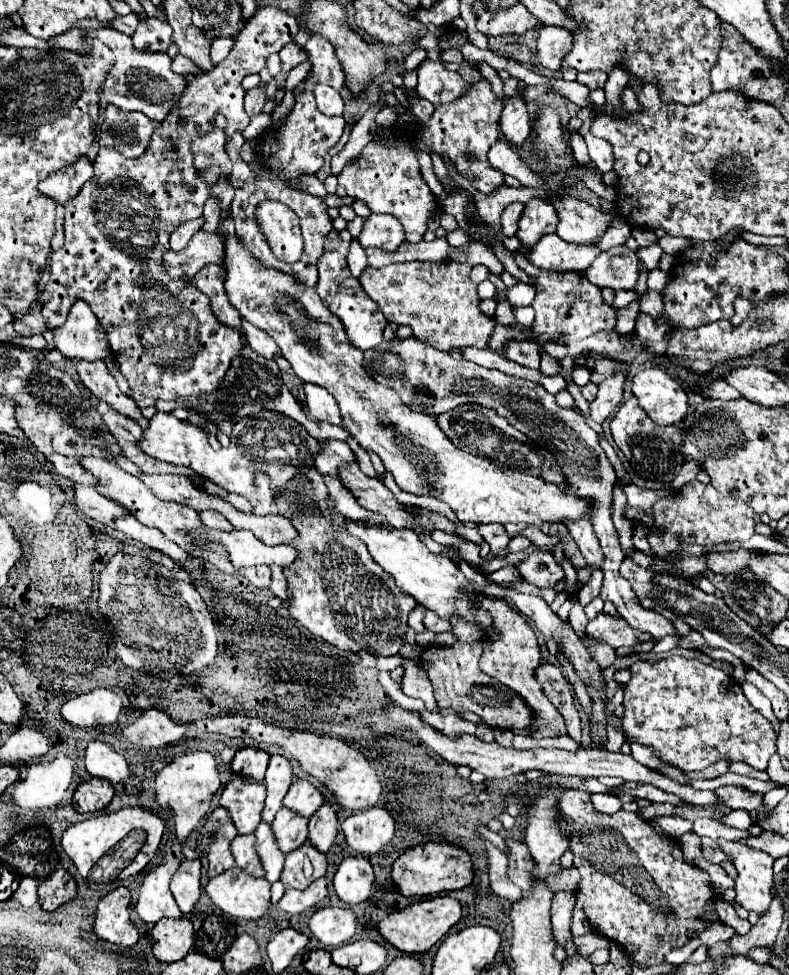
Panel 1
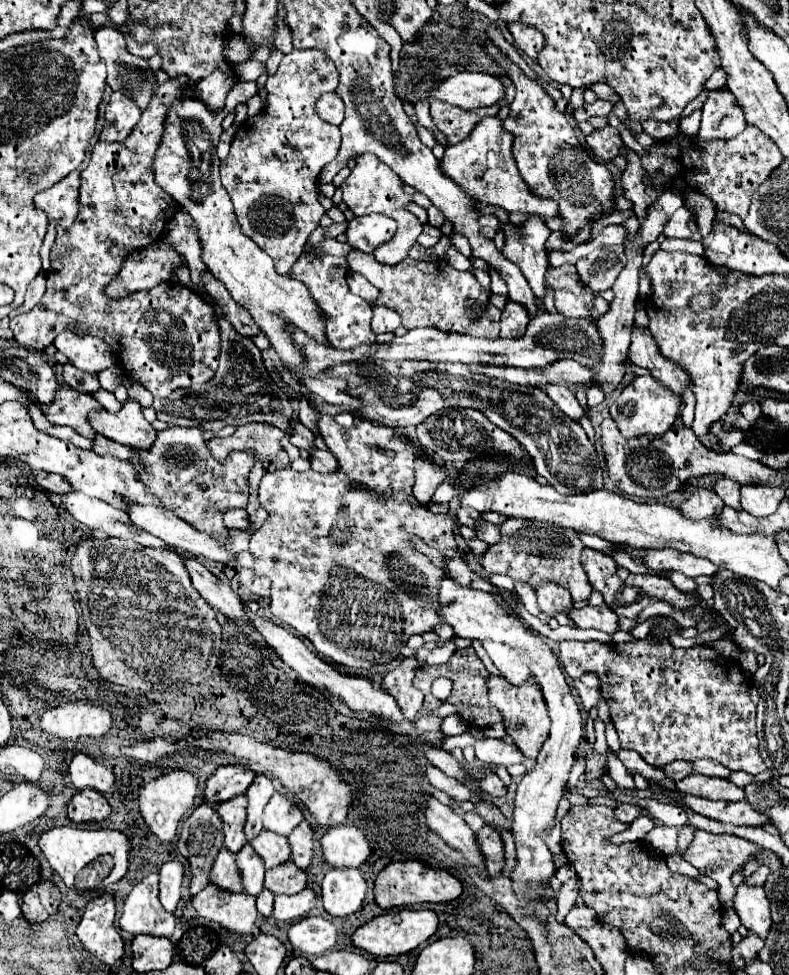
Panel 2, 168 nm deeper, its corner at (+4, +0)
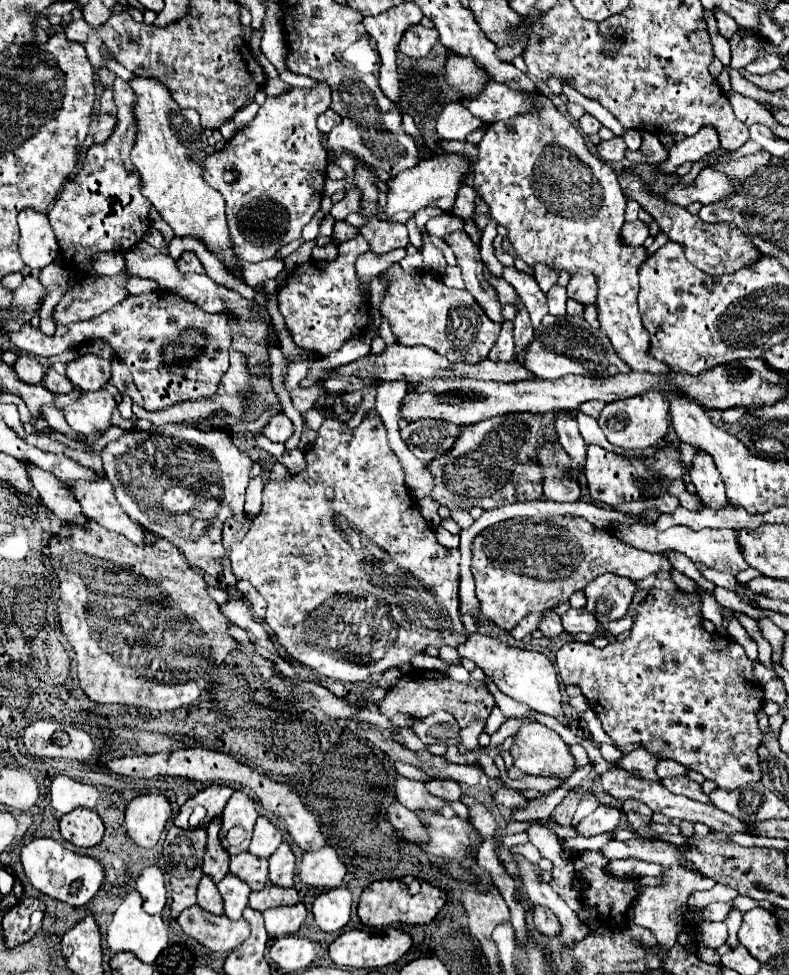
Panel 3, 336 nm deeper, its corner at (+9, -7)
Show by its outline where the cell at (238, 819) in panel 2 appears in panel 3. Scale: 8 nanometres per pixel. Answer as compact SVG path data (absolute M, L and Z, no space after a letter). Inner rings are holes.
M219 818L207 826L207 850L203 858L203 872L211 876L215 884L229 872L229 854L221 848L221 842L217 836L219 828L221 828Z

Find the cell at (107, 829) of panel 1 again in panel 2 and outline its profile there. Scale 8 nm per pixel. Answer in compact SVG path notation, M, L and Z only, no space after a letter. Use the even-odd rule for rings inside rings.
M56 827L42 835L40 849L44 851L50 867L64 879L64 883L74 889L74 877L82 865L88 865L94 861L94 857L100 857L102 853L110 853L112 857L118 853L132 853L132 841L124 831L116 829L104 829L104 827Z

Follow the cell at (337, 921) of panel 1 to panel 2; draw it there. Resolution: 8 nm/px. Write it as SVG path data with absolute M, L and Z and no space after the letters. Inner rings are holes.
M312 915L296 921L288 931L288 939L298 953L316 957L336 945L338 929L330 919L322 915Z

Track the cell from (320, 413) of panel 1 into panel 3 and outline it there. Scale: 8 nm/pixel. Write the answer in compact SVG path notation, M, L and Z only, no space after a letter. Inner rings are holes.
M327 418L317 432L317 442L307 450L305 454L307 466L297 474L301 480L291 480L293 484L289 486L289 480L283 484L269 480L263 490L263 510L261 514L253 520L251 532L245 534L245 538L229 548L229 560L233 574L237 578L249 580L253 588L265 598L267 602L267 614L265 622L269 624L271 632L275 634L277 642L285 648L285 652L297 660L299 664L315 670L321 676L341 680L341 682L361 682L369 680L369 676L377 672L385 672L389 668L399 668L401 664L411 664L411 658L419 652L425 652L427 646L453 646L457 648L459 644L467 642L469 634L461 622L459 616L459 560L461 552L459 548L443 548L427 520L419 514L415 502L411 500L407 488L405 488L405 474L401 468L399 458L395 452L389 448L387 442L387 430L381 422L377 420L363 420L355 429L349 429L346 423L337 419Z

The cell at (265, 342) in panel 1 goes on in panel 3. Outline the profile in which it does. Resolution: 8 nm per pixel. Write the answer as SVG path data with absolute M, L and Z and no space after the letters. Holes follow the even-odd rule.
M183 252L181 258L177 258L177 266L183 272L201 272L201 274L205 274L205 268L201 266L199 258L195 256L195 252Z

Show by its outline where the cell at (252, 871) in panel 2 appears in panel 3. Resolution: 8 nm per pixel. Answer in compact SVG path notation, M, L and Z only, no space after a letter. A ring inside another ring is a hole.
M225 876L225 880L221 880L221 884L217 884L219 894L223 898L223 908L225 908L225 916L229 920L239 920L245 906L247 906L247 898L249 898L249 888L245 888L245 884L241 884L241 880L237 880L237 876Z

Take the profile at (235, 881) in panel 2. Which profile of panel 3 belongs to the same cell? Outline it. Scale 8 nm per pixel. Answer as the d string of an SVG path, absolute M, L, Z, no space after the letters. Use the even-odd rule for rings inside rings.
M203 876L197 886L197 906L215 916L223 914L221 896L217 896L217 886L213 884L213 880L209 880L209 876Z

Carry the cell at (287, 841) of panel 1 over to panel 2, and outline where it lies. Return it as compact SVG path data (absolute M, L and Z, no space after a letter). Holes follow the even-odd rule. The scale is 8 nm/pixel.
M262 831L256 839L250 841L256 849L256 853L264 859L266 869L272 869L280 865L282 861L290 859L290 843L286 837L274 833L274 831Z

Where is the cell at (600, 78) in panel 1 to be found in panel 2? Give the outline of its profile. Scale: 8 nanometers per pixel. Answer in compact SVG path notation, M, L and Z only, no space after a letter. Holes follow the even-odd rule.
M594 83L594 85L590 85L588 87L590 91L594 91L596 93L596 97L598 99L610 99L610 97L614 97L614 101L618 99L618 95L608 87L608 85L602 85L602 83Z

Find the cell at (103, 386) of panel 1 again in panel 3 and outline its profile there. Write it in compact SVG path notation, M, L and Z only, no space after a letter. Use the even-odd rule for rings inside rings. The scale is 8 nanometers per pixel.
M53 368L47 370L47 374L43 376L41 384L43 384L49 392L53 392L53 394L69 394L69 392L73 390L71 380L67 380L67 376L57 374Z

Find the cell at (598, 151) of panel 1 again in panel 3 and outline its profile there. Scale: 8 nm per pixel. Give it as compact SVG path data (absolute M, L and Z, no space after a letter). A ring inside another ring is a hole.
M615 136L615 138L611 138L611 140L603 140L603 142L597 146L597 152L599 152L599 156L601 156L605 162L615 164L615 162L621 162L621 160L625 158L627 144L625 144L619 136Z

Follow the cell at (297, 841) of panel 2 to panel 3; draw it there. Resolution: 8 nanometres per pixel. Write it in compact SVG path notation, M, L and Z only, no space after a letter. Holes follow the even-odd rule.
M281 844L275 854L269 858L269 880L275 886L291 888L293 886L293 870L295 870L295 856L289 844Z

